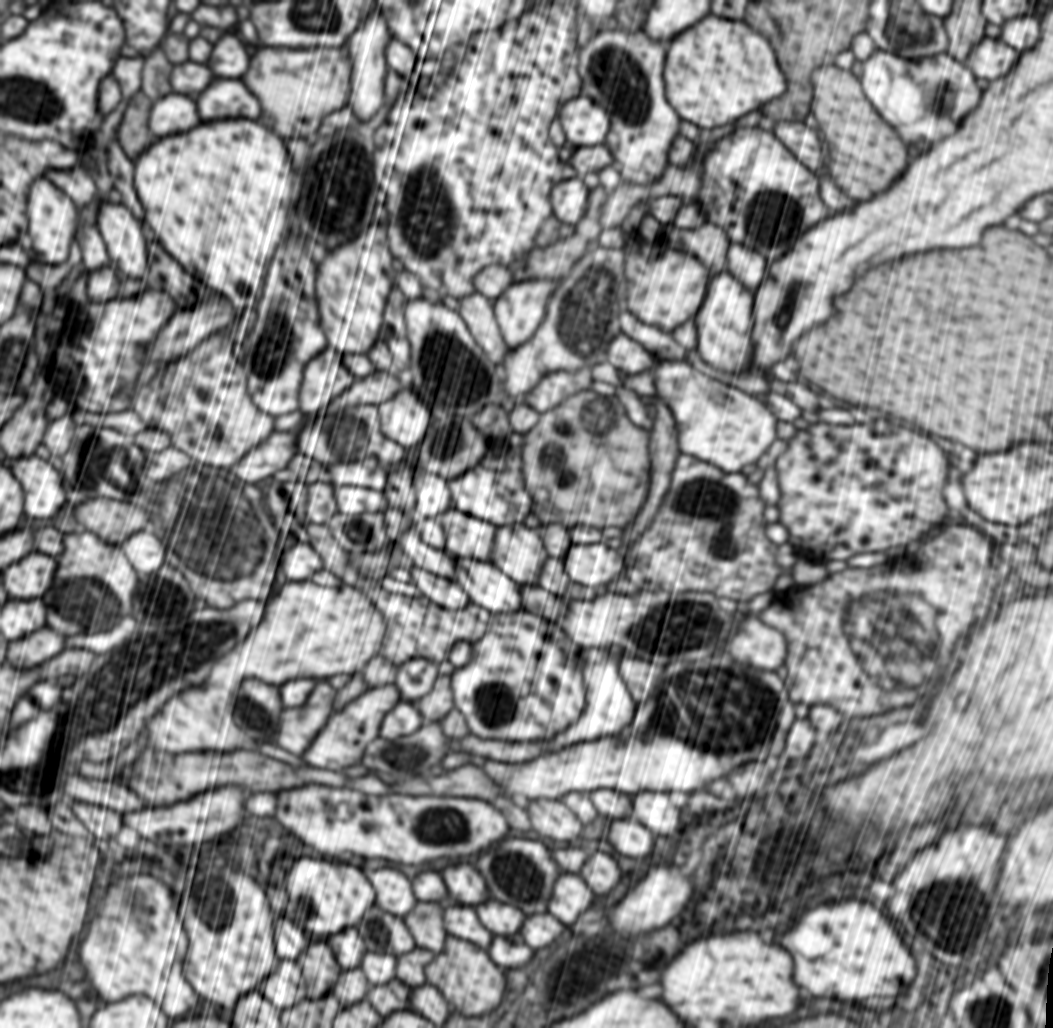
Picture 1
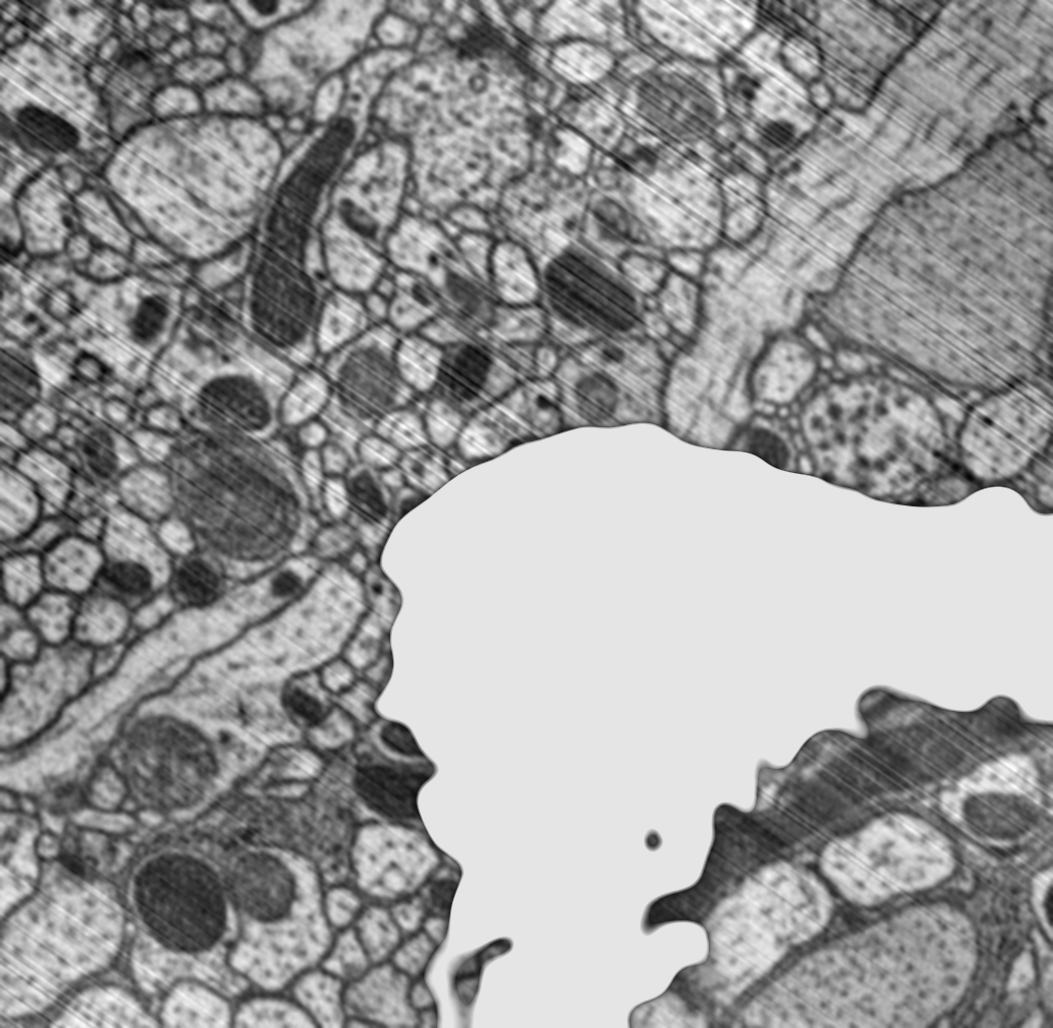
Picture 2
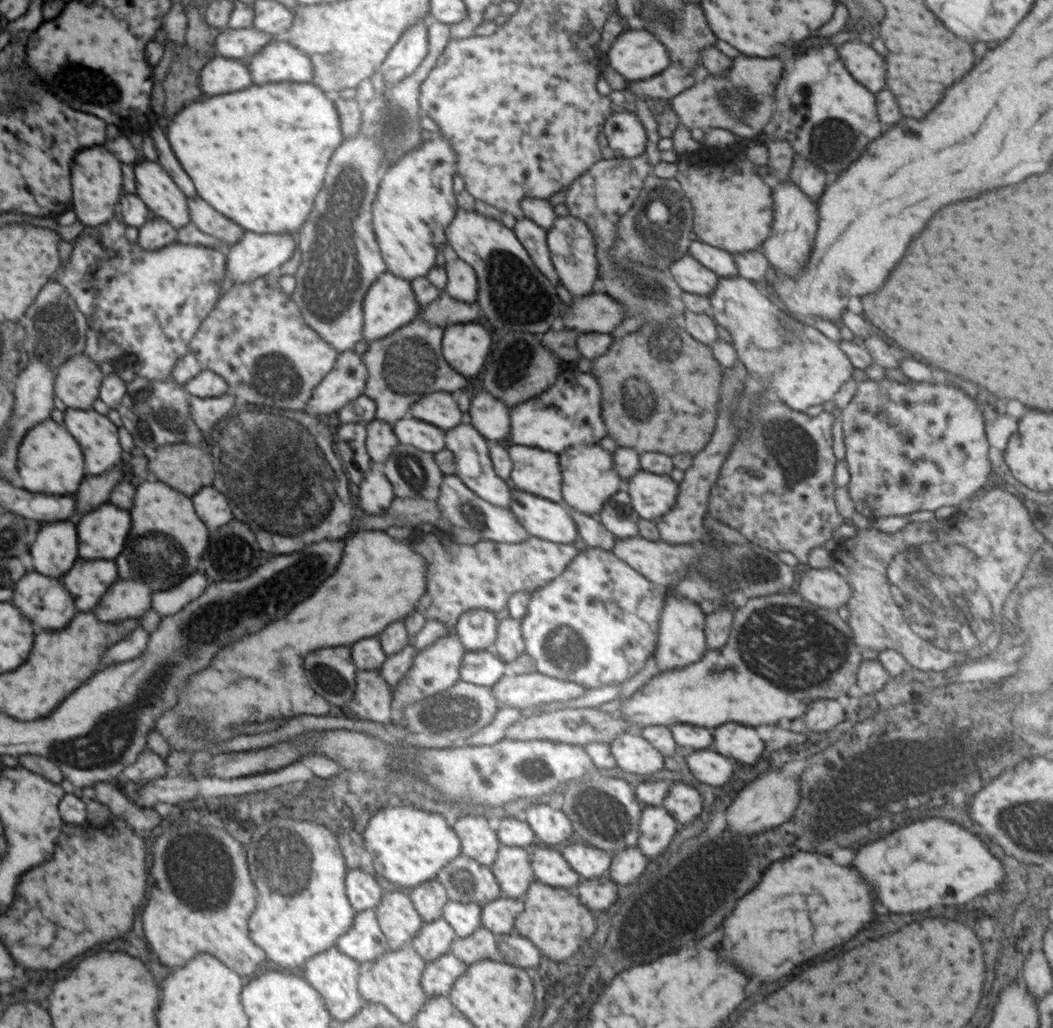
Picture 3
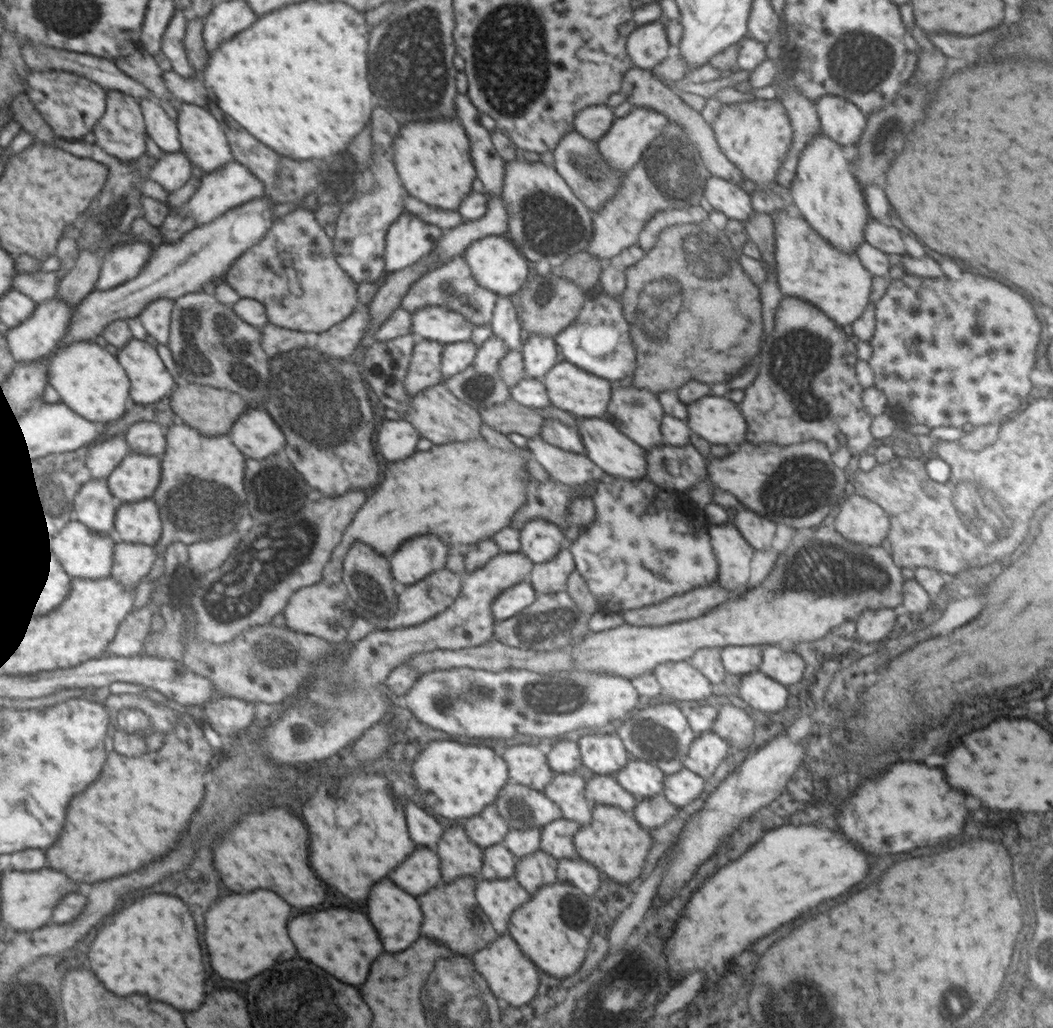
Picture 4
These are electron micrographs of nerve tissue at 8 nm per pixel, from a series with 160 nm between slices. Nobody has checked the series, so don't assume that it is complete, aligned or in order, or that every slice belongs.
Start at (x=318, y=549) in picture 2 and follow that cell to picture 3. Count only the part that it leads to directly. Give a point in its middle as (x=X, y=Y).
(x=404, y=512)

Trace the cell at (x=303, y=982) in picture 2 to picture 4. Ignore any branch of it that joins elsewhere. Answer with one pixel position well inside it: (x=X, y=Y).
(x=396, y=915)

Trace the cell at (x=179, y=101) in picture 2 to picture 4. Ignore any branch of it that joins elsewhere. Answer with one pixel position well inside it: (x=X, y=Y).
(x=226, y=18)

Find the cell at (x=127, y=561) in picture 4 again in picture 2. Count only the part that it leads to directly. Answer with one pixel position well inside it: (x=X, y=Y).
(x=102, y=622)

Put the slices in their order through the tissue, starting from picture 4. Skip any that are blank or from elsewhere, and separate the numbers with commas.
4, 1, 3, 2

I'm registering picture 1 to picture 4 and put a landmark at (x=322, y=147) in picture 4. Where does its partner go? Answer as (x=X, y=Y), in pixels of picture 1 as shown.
(x=241, y=278)

